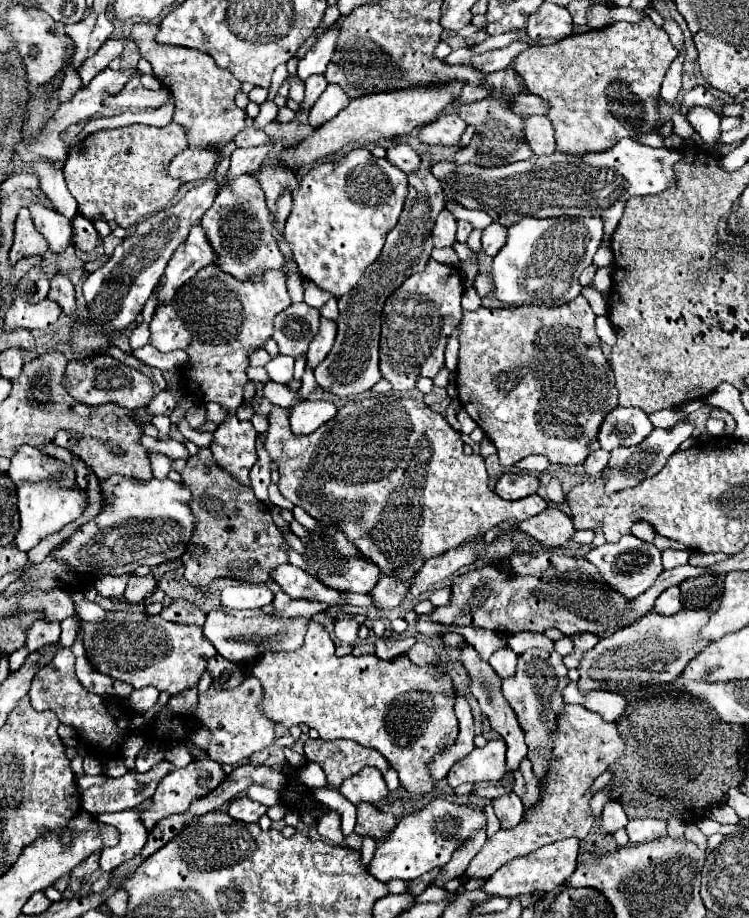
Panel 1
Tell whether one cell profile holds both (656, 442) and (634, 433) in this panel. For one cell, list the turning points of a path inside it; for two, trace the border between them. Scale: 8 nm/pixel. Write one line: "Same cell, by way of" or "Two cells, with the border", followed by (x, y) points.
Two cells, with the border (610, 453), (612, 452), (612, 450), (621, 447), (632, 447), (641, 444), (649, 436), (649, 433), (652, 433), (652, 430), (654, 430), (655, 427)

